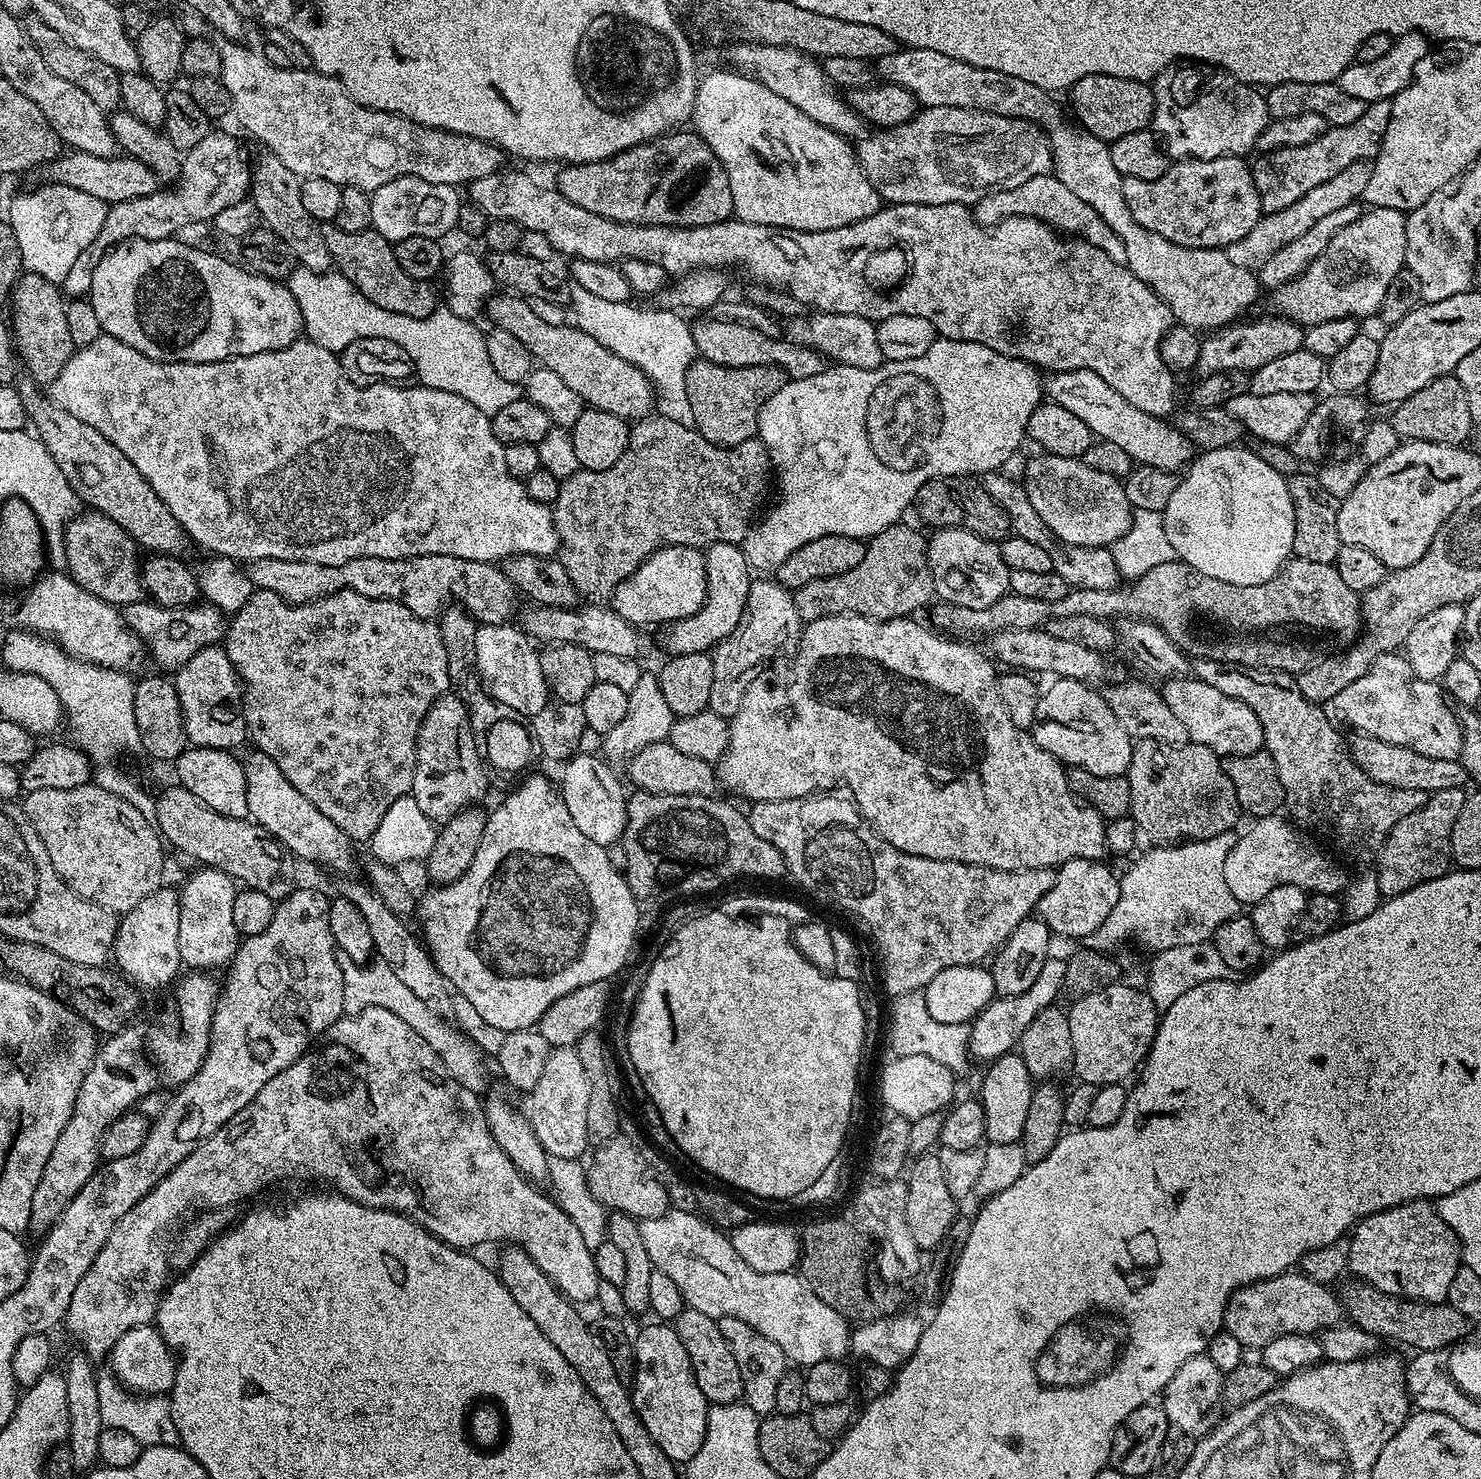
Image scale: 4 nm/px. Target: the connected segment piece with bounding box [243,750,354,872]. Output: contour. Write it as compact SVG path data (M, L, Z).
M256 750L249 760L243 761L246 774L246 806L249 817L266 829L277 842L283 844L293 857L312 864L325 864L336 872L348 872L352 868L353 841L314 802L309 802L302 793L294 790L286 774L278 770L276 763L266 753Z

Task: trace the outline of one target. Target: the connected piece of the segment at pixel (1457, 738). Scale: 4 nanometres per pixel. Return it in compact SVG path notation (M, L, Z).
M1382 654L1355 682L1350 682L1346 690L1338 690L1334 698L1330 698L1322 706L1324 717L1337 726L1349 724L1357 728L1357 733L1372 736L1382 742L1412 747L1428 758L1459 760L1462 750L1462 730L1457 713L1452 713L1453 705L1446 699L1446 693L1437 681L1423 680L1414 674L1410 662L1400 654Z

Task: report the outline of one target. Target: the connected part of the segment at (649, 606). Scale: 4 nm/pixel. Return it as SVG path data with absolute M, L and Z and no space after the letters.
M670 546L658 550L650 558L638 566L630 578L621 582L610 597L610 606L614 611L626 618L626 622L637 626L644 624L661 624L667 626L674 620L690 618L690 614L698 614L698 610L704 604L706 598L706 566L704 565L704 552L699 548L687 548L686 546Z

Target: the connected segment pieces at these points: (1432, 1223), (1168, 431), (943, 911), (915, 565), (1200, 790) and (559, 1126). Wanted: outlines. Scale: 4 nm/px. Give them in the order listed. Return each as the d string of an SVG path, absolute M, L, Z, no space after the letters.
M1411 1200L1373 1216L1367 1216L1351 1229L1351 1236L1352 1240L1347 1241L1347 1271L1353 1272L1357 1281L1369 1284L1382 1294L1403 1296L1405 1300L1418 1300L1422 1304L1442 1304L1447 1301L1450 1282L1454 1282L1454 1274L1458 1274L1462 1267L1460 1240L1454 1234L1454 1230L1450 1230L1450 1226L1442 1222L1442 1218L1429 1201Z
M1090 370L1053 372L1043 381L1042 388L1049 401L1058 406L1064 406L1075 417L1086 422L1086 426L1092 431L1093 437L1116 443L1120 449L1126 450L1126 454L1130 454L1130 458L1137 465L1156 467L1167 474L1173 474L1179 468L1181 470L1187 469L1194 460L1194 445L1190 442L1190 438L1181 434L1167 419L1146 414L1142 410L1138 410L1138 406L1130 406L1130 402L1126 402L1126 398L1122 398L1122 394L1118 394L1114 390L1114 386L1102 382L1102 378Z
M817 794L803 796L802 798L786 798L785 800L757 800L747 809L746 815L750 826L754 826L754 834L758 838L766 838L778 854L782 854L787 875L793 876L804 888L812 892L821 892L830 903L852 916L864 920L870 935L876 939L876 948L880 951L880 968L884 971L884 988L889 992L889 997L905 996L911 992L919 992L934 978L934 974L942 974L950 966L966 966L967 964L979 965L987 961L995 953L1000 945L1007 942L1010 934L1023 920L1029 919L1036 912L1036 903L1054 886L1056 873L1051 868L1023 868L1020 872L1003 872L997 868L983 868L977 864L963 864L953 860L935 860L934 858L922 858L914 854L899 852L890 842L886 842L881 836L872 831L864 817L860 815L859 807L851 799L843 800L836 794Z
M907 522L891 524L867 541L866 554L854 570L846 570L846 574L834 574L830 578L814 578L814 582L806 582L806 586L795 589L794 606L801 621L827 616L899 620L911 617L919 608L927 609L936 596L936 587L928 565L925 533L916 528L911 528Z
M1136 740L1132 746L1132 757L1130 758L1130 766L1126 773L1130 782L1130 802L1132 803L1131 817L1136 821L1137 829L1141 833L1144 832L1148 836L1153 836L1156 842L1191 842L1193 840L1205 840L1206 838L1214 838L1223 832L1233 831L1237 826L1236 819L1242 816L1240 811L1240 803L1238 802L1238 794L1234 794L1234 786L1230 782L1230 778L1226 778L1226 774L1220 765L1221 757L1212 752L1206 746L1201 744L1193 744L1191 742L1182 746L1174 746L1166 742L1158 742L1157 740Z
M575 1047L552 1048L546 1058L538 1086L527 1093L528 1110L526 1117L532 1124L537 1140L549 1157L557 1160L574 1160L583 1157L590 1145L586 1134L586 1105L590 1098L590 1082L582 1071L582 1061L578 1059Z

